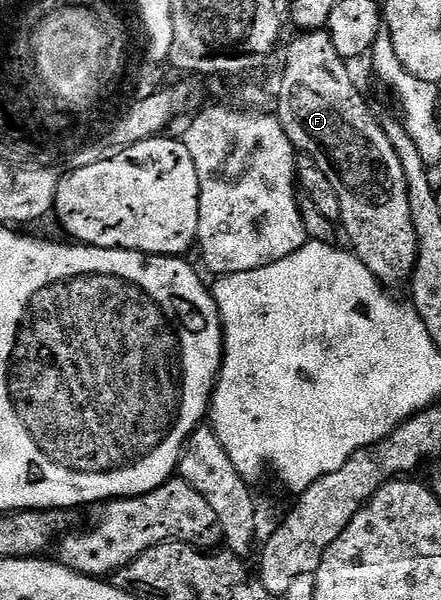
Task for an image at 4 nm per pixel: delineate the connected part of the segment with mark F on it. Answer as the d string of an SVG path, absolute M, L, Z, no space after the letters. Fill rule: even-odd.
M329 31L302 32L290 44L286 52L286 69L282 72L282 85L276 88L276 115L284 126L288 138L299 153L311 156L328 174L328 182L336 186L340 194L341 227L346 227L349 247L368 270L387 289L394 290L397 284L405 285L414 272L418 257L418 239L412 226L412 214L408 210L408 182L404 178L404 166L388 142L379 117L370 113L364 97L358 93L350 77L347 61L336 50Z

